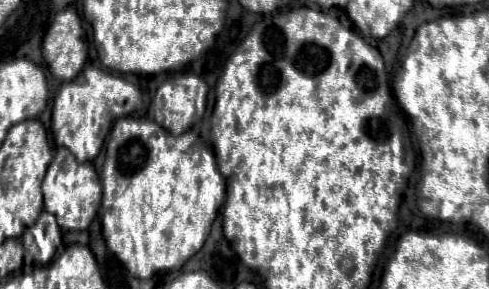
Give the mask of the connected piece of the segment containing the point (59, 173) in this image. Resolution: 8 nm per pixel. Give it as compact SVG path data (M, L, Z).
M59 147L55 151L53 161L47 169L43 179L43 197L45 197L45 211L57 217L57 223L63 231L85 231L97 209L101 205L101 181L95 167L91 163L79 163L71 155L69 149Z

